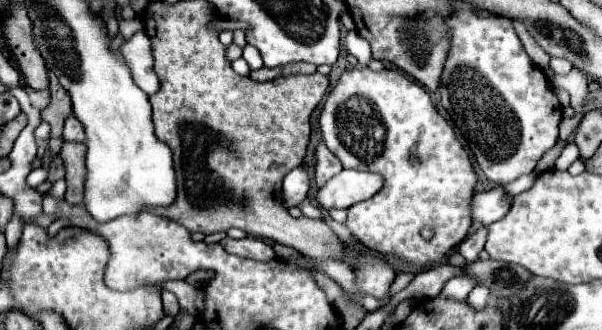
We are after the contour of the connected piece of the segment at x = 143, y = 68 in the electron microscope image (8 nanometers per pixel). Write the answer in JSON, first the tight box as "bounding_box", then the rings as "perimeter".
{"bounding_box":[120,31,158,95],"perimeter":[[[138,31],[134,37],[124,39],[120,53],[128,63],[134,83],[146,93],[152,95],[158,91],[158,77],[154,75],[154,57],[150,49],[150,39],[144,31]]]}

